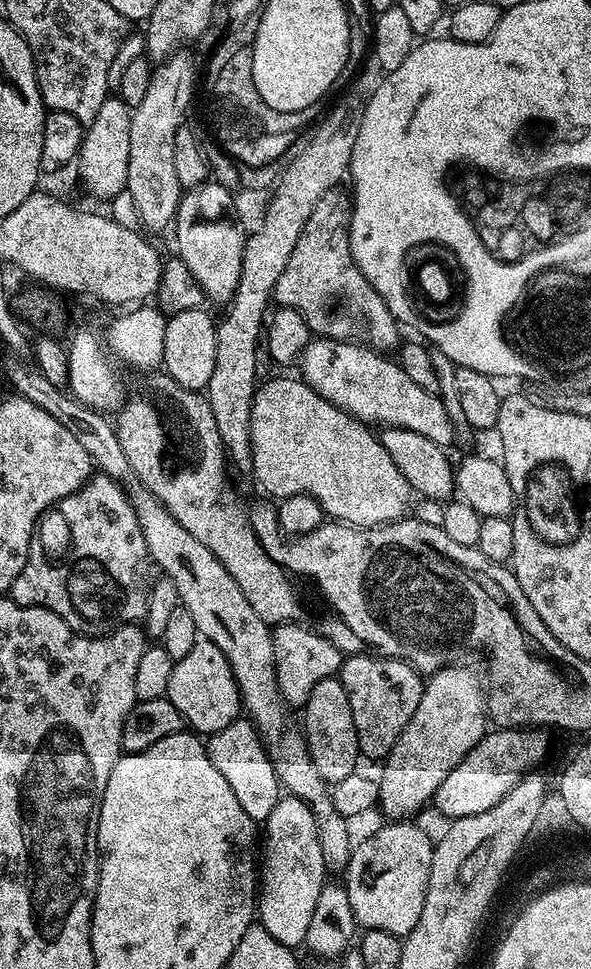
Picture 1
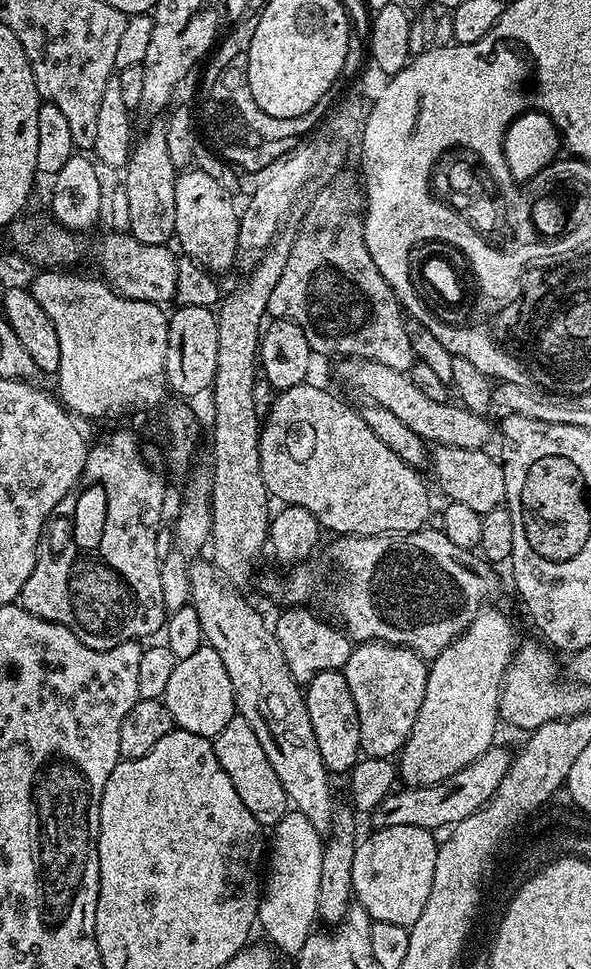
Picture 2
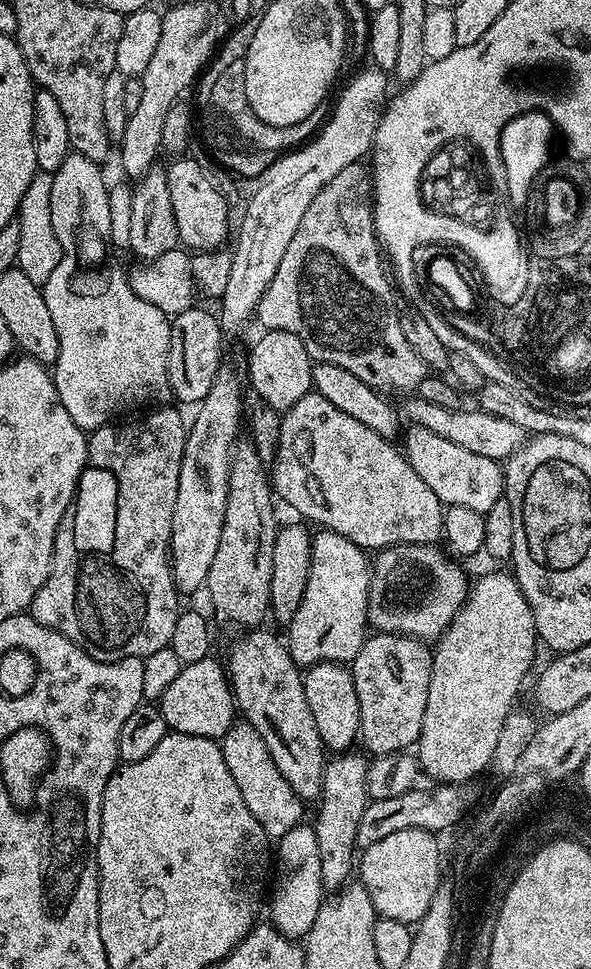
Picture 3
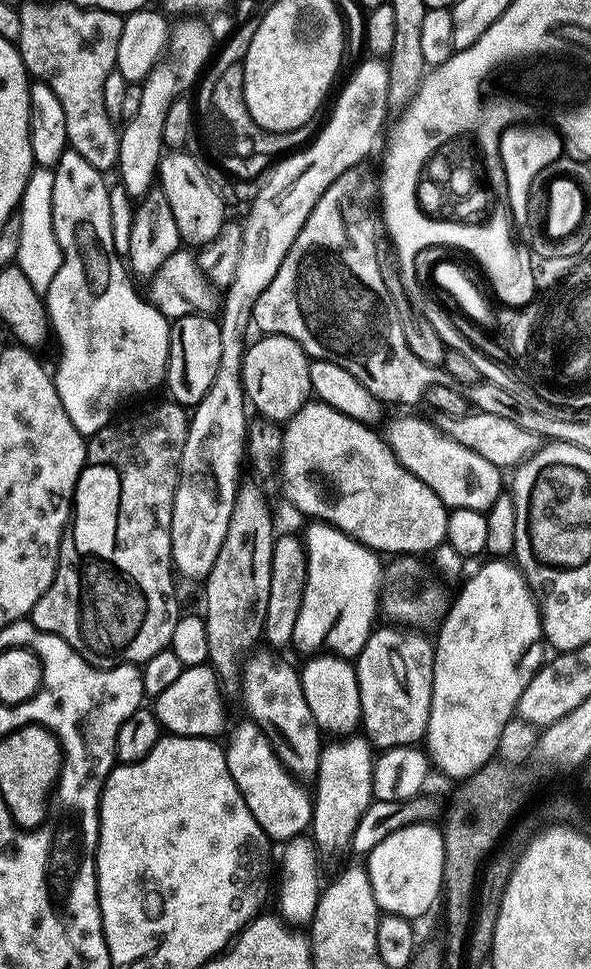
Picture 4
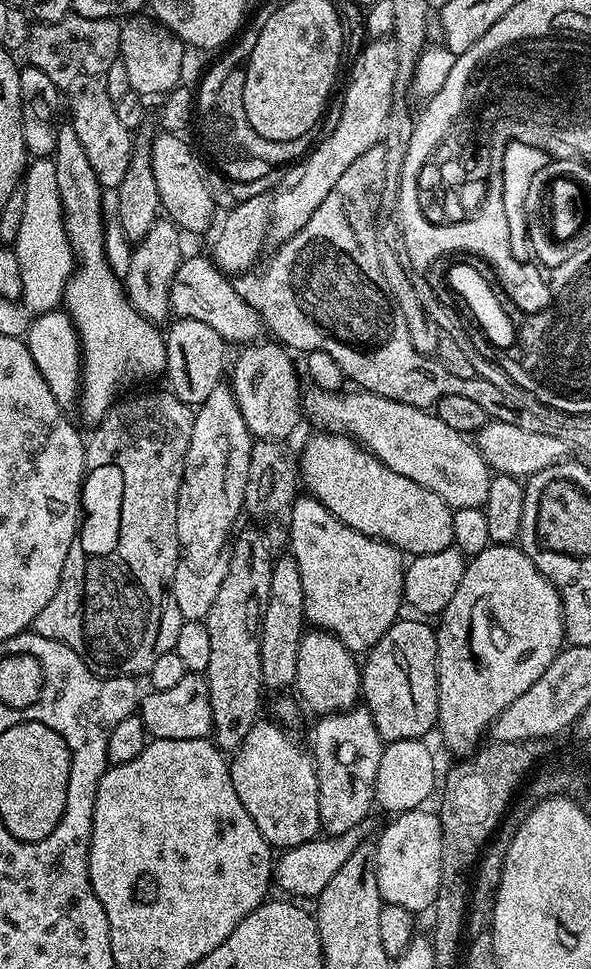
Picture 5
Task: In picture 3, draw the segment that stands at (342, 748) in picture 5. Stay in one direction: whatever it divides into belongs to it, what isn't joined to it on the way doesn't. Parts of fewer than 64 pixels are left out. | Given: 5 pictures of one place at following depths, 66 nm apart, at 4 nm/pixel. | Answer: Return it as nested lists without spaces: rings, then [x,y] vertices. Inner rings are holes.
[[[349,750],[336,754],[324,765],[324,777],[320,787],[320,799],[314,827],[318,838],[318,862],[322,862],[322,886],[325,893],[335,894],[354,876],[354,865],[358,860],[358,822],[370,802],[368,795],[367,759]]]

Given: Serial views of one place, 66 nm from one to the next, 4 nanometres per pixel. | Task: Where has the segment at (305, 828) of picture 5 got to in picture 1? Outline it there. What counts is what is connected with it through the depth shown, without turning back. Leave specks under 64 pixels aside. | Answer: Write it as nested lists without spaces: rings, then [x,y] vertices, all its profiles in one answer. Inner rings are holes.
[[[238,718],[230,722],[230,726],[211,733],[207,737],[206,747],[210,762],[214,762],[214,767],[220,771],[222,778],[226,778],[226,783],[230,785],[230,790],[234,790],[242,810],[246,810],[246,814],[250,814],[250,818],[257,822],[268,820],[270,810],[274,810],[274,806],[282,799],[282,789],[268,751],[251,720]]]

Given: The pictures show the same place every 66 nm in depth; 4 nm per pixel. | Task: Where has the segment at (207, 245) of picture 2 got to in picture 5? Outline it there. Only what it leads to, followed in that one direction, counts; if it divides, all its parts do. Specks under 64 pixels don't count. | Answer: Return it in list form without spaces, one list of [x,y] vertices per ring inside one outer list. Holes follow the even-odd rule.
[[[160,134],[157,140],[151,141],[152,169],[154,170],[154,182],[158,185],[158,198],[163,215],[176,223],[181,233],[204,232],[212,224],[212,215],[218,212],[214,198],[210,198],[210,190],[204,181],[205,169],[200,168],[200,160],[192,153],[190,145],[184,141],[180,134]]]

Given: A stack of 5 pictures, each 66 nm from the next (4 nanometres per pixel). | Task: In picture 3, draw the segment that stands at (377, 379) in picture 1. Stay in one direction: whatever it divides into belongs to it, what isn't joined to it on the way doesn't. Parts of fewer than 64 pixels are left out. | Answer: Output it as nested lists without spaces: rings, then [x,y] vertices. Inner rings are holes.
[[[413,398],[408,404],[408,416],[415,427],[430,430],[430,434],[438,434],[438,438],[446,438],[446,442],[454,442],[466,450],[474,450],[474,454],[482,454],[482,458],[504,462],[524,445],[526,433],[514,426],[514,422],[506,422],[506,418],[494,418],[494,414],[479,410],[464,411],[463,407],[443,408],[419,398]]]

